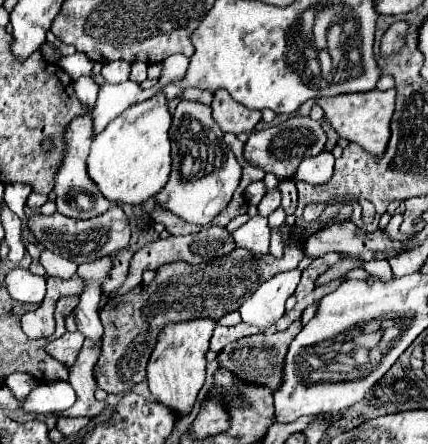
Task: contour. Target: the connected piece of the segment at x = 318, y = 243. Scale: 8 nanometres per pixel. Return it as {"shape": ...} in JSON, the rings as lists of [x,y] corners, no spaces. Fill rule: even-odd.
{"shape":[[[347,220],[347,224],[333,224],[315,234],[309,234],[307,238],[303,238],[301,248],[305,250],[307,258],[317,258],[327,252],[343,252],[343,254],[351,254],[351,256],[363,254],[367,250],[401,252],[403,244],[391,242],[381,230],[363,232],[351,220]]]}

